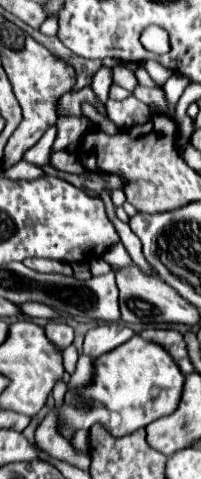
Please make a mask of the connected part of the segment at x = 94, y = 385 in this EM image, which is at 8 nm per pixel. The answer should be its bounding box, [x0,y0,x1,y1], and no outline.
[55,336,185,438]

